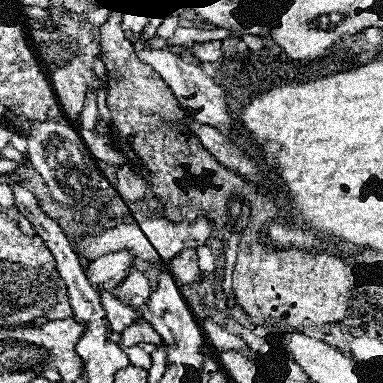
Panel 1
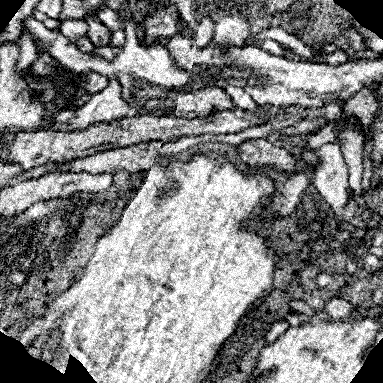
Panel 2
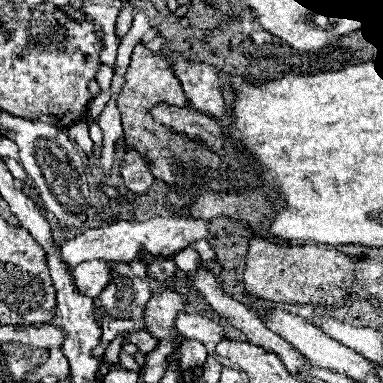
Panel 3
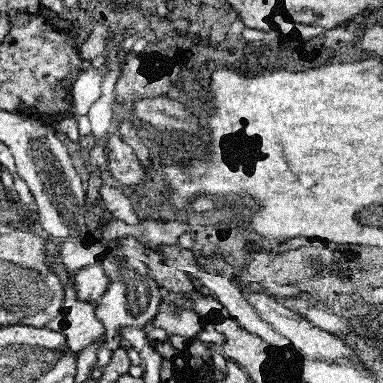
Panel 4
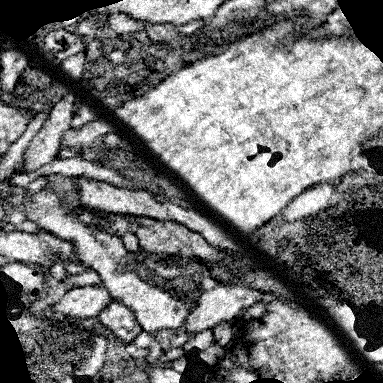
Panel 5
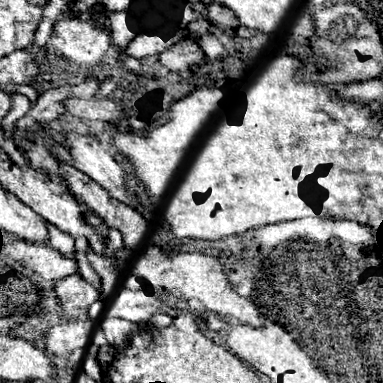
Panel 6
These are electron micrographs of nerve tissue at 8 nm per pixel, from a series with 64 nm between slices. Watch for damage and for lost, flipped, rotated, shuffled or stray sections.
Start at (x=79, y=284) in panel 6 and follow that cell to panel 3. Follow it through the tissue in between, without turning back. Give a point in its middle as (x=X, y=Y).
(x=92, y=277)

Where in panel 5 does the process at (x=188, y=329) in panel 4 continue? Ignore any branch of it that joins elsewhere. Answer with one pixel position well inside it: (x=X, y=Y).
(x=219, y=304)

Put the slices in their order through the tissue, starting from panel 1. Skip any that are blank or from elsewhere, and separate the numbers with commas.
1, 3, 4, 2, 5, 6

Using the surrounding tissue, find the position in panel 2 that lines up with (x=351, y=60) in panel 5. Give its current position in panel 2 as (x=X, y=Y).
(x=119, y=382)

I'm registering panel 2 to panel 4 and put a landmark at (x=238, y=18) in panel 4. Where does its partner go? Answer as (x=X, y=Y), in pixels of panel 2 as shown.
(x=300, y=328)

